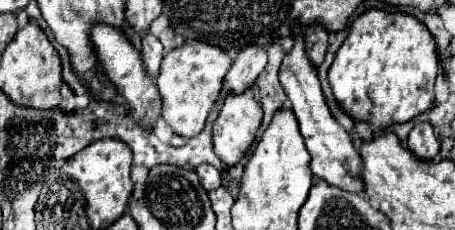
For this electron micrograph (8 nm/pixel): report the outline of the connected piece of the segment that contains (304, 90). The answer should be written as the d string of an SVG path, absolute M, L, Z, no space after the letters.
M293 25L293 49L285 53L281 69L279 69L279 81L287 93L287 97L291 99L291 109L299 121L301 127L301 135L305 139L305 147L311 155L311 171L313 175L317 175L319 179L327 181L333 187L351 191L351 193L363 193L363 181L361 181L361 155L355 151L351 137L347 135L347 131L333 119L333 115L329 113L329 107L325 103L323 91L321 91L321 83L317 77L317 69L313 67L313 63L309 61L309 57L305 57L305 41L303 41L303 29L297 29L297 25Z

